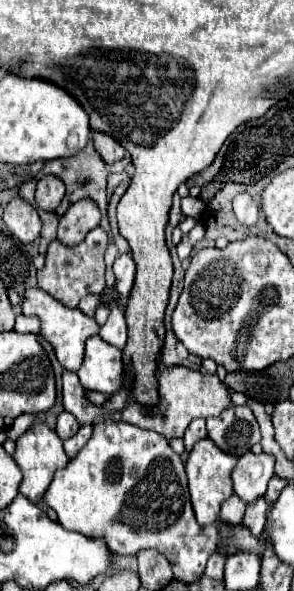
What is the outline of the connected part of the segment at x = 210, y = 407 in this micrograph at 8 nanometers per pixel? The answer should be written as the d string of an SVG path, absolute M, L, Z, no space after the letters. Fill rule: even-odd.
M173 366L173 368L161 368L157 372L157 378L159 378L161 404L157 408L127 404L127 408L123 410L125 422L131 422L145 430L155 430L165 438L183 438L185 428L191 424L191 420L219 416L225 408L231 406L231 390L217 378L217 374L201 374L189 368Z

